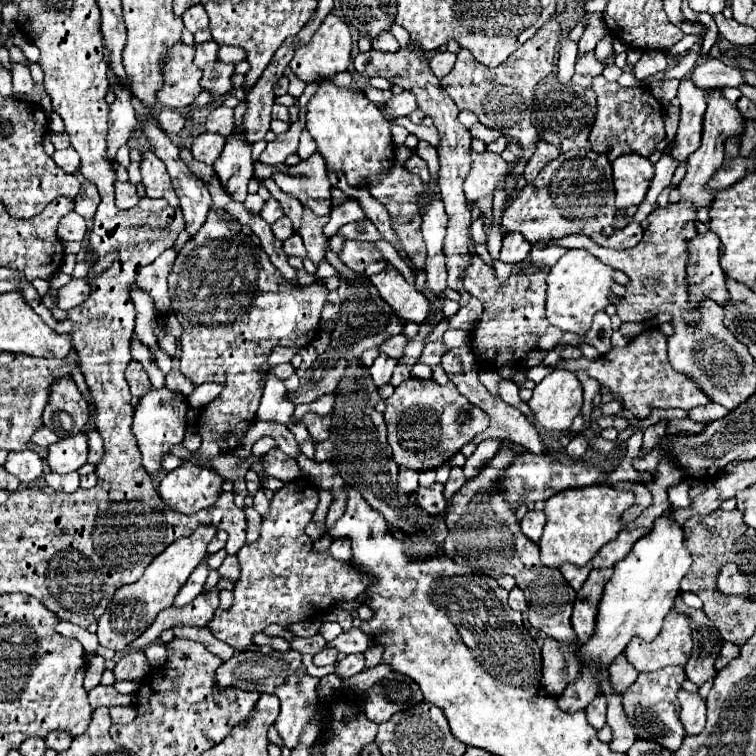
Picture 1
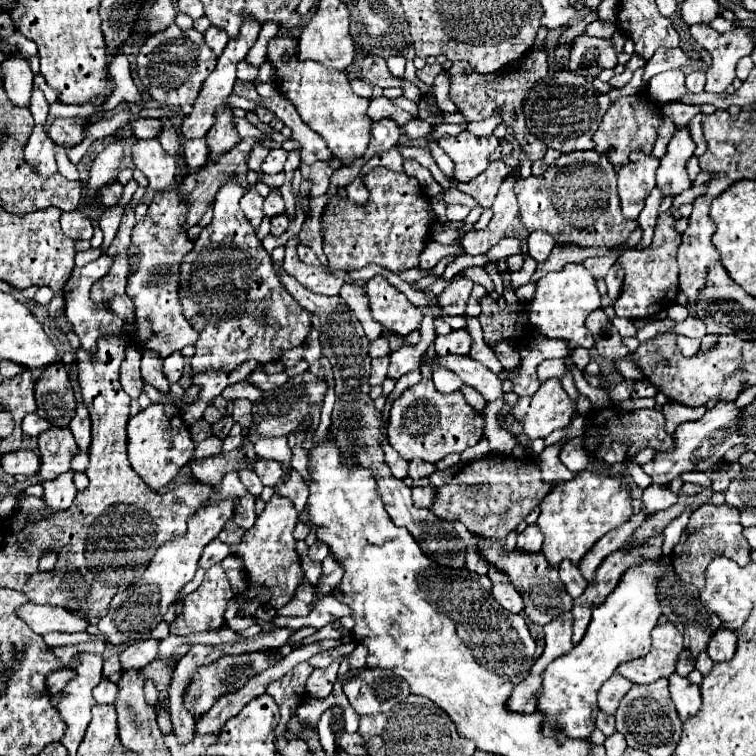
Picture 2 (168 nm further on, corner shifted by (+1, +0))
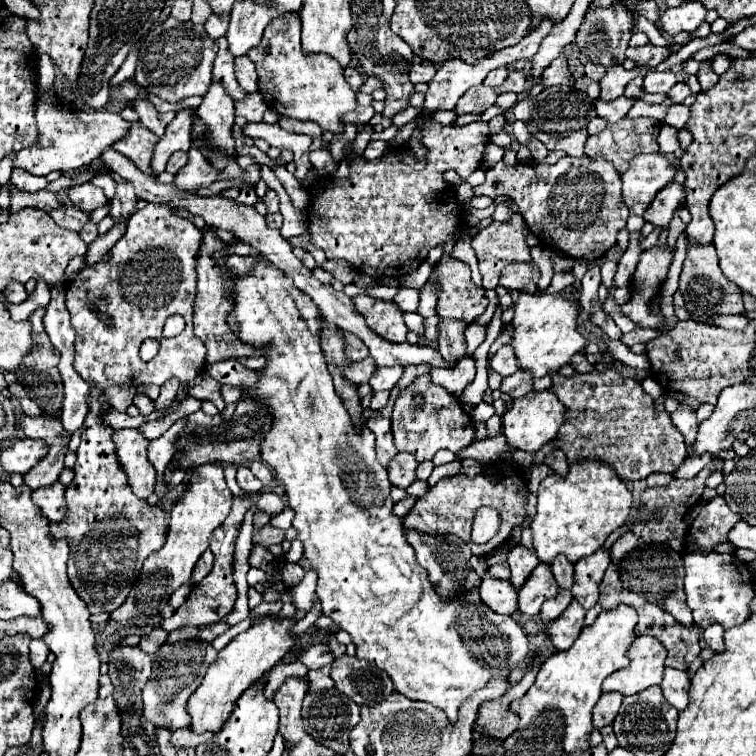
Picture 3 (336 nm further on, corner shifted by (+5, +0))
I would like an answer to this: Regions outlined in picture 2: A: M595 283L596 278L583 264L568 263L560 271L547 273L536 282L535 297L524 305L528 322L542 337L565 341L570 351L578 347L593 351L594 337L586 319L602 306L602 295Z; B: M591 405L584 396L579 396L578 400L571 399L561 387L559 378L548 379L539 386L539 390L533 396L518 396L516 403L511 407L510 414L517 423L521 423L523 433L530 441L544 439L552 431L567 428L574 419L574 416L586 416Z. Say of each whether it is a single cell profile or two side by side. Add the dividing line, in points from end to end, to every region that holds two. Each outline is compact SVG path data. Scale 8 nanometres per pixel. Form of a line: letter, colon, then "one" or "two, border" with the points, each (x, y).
A: one
B: one

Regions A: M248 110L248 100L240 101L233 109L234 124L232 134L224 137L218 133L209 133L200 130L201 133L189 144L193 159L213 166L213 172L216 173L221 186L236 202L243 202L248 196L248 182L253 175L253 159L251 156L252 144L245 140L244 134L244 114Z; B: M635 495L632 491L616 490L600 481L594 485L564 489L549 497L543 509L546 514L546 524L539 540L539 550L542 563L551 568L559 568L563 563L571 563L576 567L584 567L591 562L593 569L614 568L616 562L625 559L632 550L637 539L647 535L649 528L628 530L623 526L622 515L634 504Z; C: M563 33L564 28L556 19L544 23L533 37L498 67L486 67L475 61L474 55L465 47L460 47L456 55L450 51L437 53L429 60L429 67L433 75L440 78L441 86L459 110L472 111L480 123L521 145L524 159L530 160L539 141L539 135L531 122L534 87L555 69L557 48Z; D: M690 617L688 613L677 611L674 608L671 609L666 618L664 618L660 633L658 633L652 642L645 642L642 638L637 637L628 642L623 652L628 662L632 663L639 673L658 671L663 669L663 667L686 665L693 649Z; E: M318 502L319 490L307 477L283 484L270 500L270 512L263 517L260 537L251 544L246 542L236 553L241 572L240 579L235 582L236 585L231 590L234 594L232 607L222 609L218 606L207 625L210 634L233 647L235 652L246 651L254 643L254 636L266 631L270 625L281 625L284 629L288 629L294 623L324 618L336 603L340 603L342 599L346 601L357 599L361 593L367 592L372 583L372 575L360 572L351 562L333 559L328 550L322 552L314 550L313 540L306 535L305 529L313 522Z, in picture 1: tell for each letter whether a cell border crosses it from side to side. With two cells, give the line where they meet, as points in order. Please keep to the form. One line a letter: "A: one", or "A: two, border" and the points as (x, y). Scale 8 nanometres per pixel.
A: two, border (226, 137), (219, 155), (212, 163), (213, 165)
B: two, border (624, 527), (591, 559), (591, 562)
C: two, border (456, 55), (453, 66), (440, 79)
D: one
E: one

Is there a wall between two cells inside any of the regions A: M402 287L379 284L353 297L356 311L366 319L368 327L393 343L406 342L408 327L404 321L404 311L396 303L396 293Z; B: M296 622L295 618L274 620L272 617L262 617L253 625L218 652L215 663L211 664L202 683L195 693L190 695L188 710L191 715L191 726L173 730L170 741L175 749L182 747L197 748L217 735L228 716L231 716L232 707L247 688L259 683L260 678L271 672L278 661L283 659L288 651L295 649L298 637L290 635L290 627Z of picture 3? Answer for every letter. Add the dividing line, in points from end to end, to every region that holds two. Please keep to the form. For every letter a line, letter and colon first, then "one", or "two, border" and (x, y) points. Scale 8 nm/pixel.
A: two, border (365, 292), (370, 296), (383, 300), (394, 300)
B: two, border (191, 726), (190, 728), (196, 733), (217, 731)

